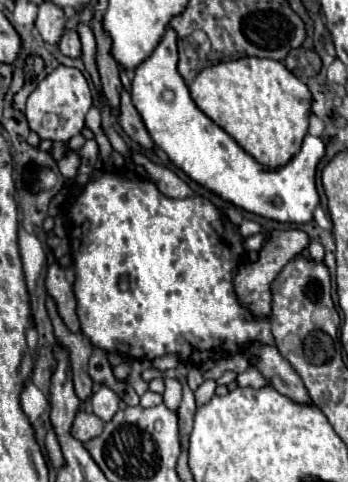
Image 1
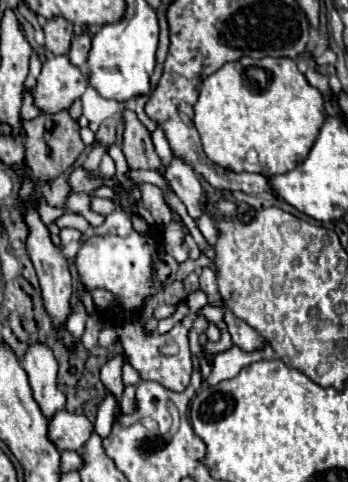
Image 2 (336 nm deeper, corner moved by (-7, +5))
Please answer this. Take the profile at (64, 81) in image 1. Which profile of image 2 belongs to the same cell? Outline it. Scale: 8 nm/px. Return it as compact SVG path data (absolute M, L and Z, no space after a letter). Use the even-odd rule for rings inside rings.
M50 56L42 64L42 74L34 88L34 104L44 114L58 114L68 110L88 86L88 76L72 66L68 56Z

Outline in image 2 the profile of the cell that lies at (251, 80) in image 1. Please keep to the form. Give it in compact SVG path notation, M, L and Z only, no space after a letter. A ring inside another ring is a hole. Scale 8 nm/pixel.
M240 58L236 62L224 64L218 72L208 76L202 84L200 98L194 106L194 124L200 132L202 146L206 156L226 166L234 172L244 172L250 168L246 164L246 156L250 150L258 152L258 160L266 166L266 174L284 174L292 168L296 168L304 158L308 156L314 140L318 138L320 126L324 124L324 102L322 94L308 84L304 74L296 68L296 62L292 58Z

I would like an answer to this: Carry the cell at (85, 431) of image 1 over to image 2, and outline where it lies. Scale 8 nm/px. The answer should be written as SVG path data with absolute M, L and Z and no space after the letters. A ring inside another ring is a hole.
M60 410L50 422L48 436L56 442L58 450L80 450L94 432L94 424L84 414L70 414Z

